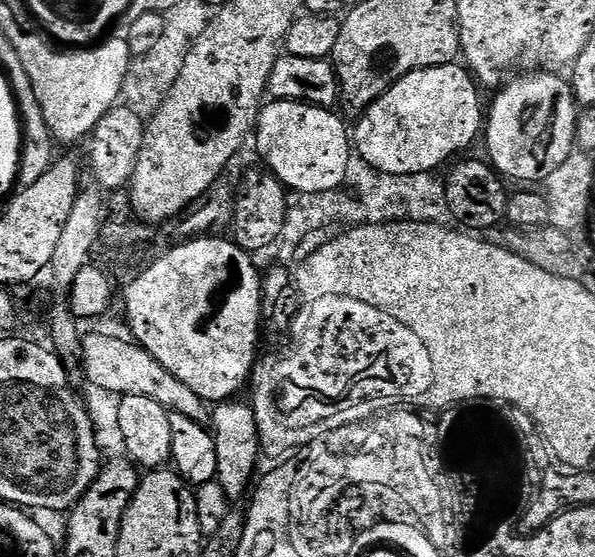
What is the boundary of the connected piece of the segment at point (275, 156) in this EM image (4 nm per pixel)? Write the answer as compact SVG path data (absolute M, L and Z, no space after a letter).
M274 100L267 103L265 107L258 113L258 123L256 125L256 137L258 136L258 152L266 159L265 167L273 172L291 193L301 194L316 194L317 191L336 191L341 189L347 183L347 175L350 170L350 160L352 157L352 136L346 128L342 125L342 120L338 116L333 116L330 113L331 109L326 106L319 106L316 104L299 104L296 100Z

